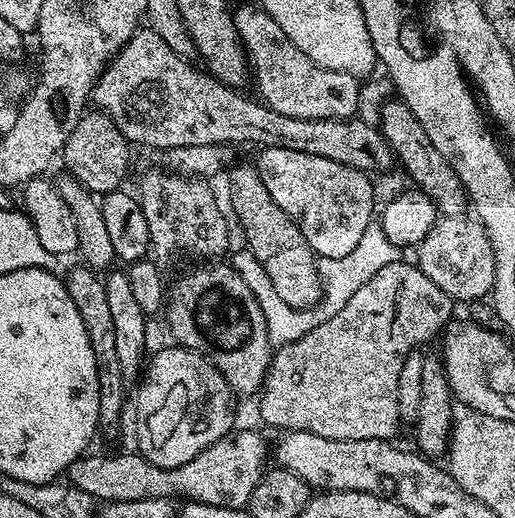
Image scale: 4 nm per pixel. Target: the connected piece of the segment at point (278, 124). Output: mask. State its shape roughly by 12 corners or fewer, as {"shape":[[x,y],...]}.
{"shape":[[139,28],[93,104],[134,147],[267,145],[367,175],[357,116],[292,119]]}

